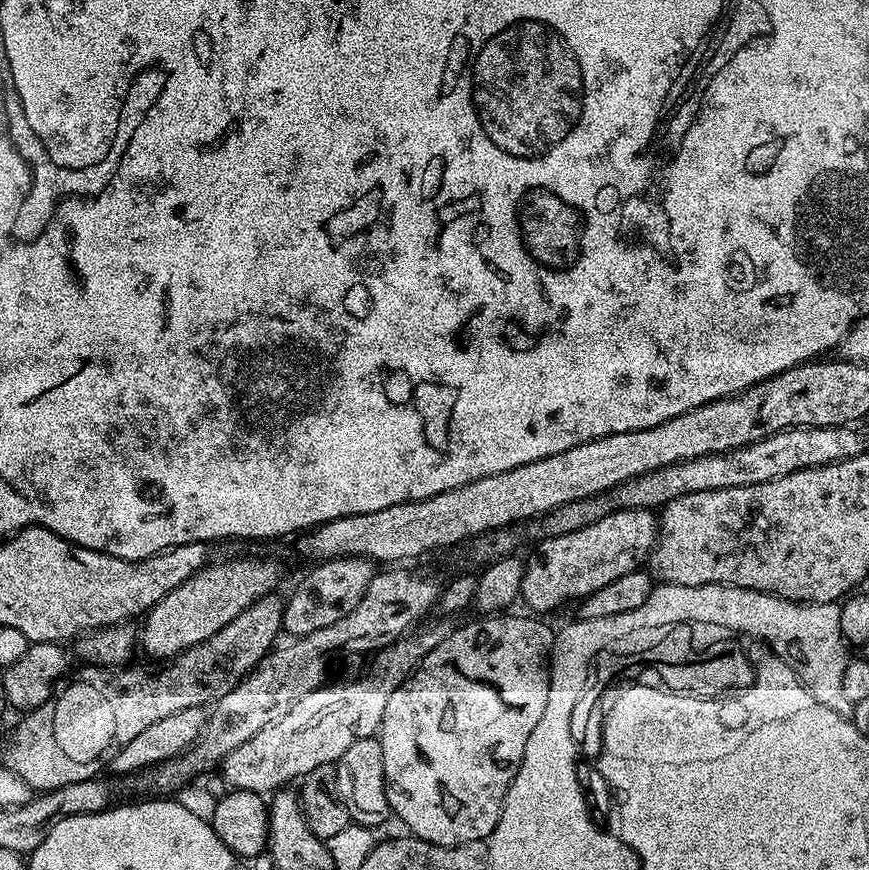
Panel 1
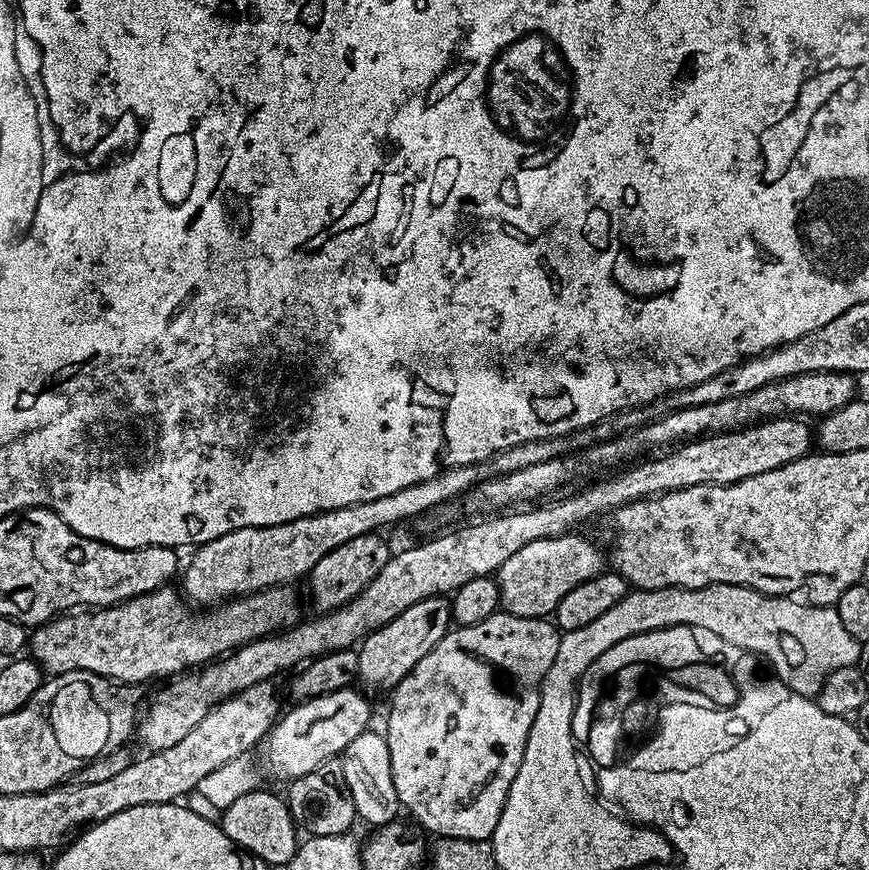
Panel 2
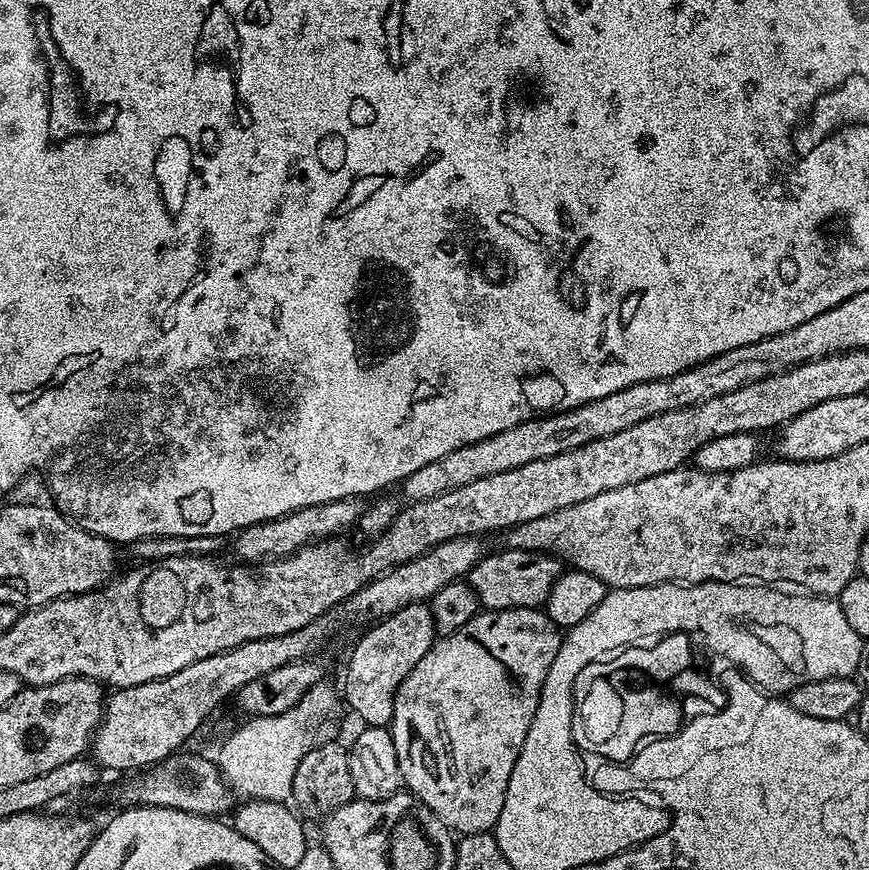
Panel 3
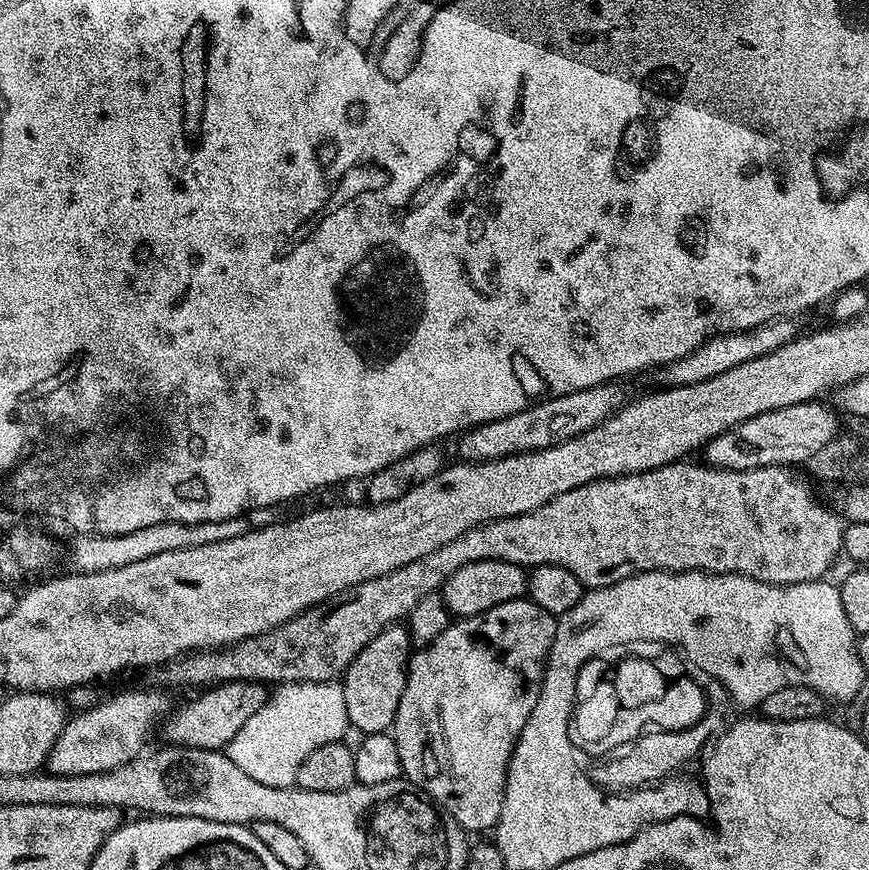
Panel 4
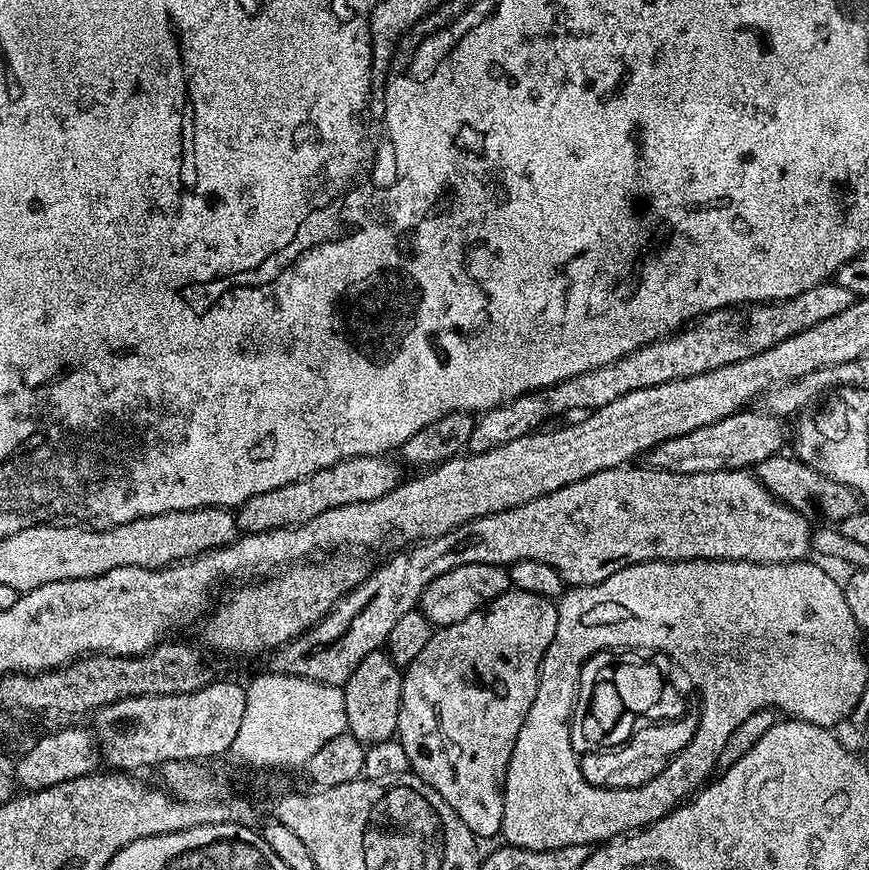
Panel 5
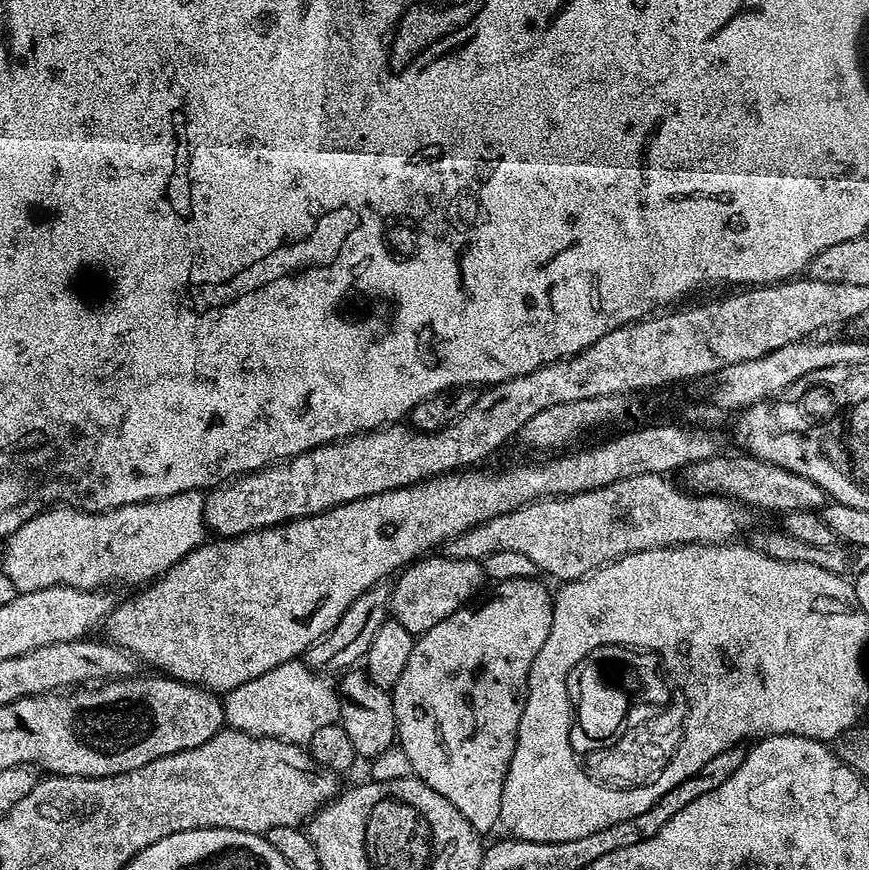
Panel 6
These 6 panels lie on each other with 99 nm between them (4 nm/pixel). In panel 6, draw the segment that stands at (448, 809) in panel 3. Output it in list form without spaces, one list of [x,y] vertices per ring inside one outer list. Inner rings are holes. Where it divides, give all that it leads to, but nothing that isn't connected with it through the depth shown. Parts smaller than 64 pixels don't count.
[[[539,579],[499,581],[493,587],[496,589],[492,597],[481,599],[477,608],[459,608],[450,618],[442,618],[438,626],[419,633],[402,678],[390,690],[396,739],[398,746],[406,750],[406,758],[410,758],[412,775],[426,782],[430,790],[442,794],[481,834],[500,824],[502,786],[514,758],[518,726],[528,697],[530,666],[538,650],[542,650],[546,634],[550,634],[554,596],[550,588],[548,592],[547,586],[540,583]]]

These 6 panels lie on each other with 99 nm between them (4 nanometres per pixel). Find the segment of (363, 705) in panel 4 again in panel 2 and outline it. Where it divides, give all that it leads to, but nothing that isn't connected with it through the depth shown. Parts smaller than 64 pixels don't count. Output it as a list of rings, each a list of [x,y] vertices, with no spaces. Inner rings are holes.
[[[435,596],[414,602],[410,610],[402,610],[398,618],[386,622],[381,628],[375,628],[360,641],[359,679],[365,680],[372,688],[395,688],[398,681],[406,678],[406,674],[410,674],[410,670],[414,670],[414,666],[418,666],[418,662],[422,662],[422,658],[426,658],[426,654],[430,654],[438,642],[442,642],[453,624],[452,601],[448,596]]]

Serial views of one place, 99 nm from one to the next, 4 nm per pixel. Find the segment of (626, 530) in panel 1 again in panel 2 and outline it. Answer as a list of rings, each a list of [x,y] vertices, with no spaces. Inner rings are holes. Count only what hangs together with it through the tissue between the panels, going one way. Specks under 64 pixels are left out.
[[[569,534],[546,538],[522,546],[494,573],[500,591],[500,608],[518,618],[548,618],[555,613],[558,602],[582,582],[599,576],[606,568],[606,556],[592,540]]]

